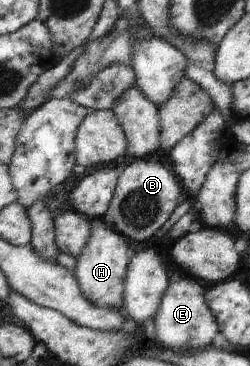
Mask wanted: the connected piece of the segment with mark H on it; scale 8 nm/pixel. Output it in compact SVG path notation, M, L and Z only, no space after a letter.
M90 220L92 228L90 238L77 258L75 277L84 298L94 306L106 310L121 310L124 306L124 278L132 255L132 250L124 236L104 220Z

